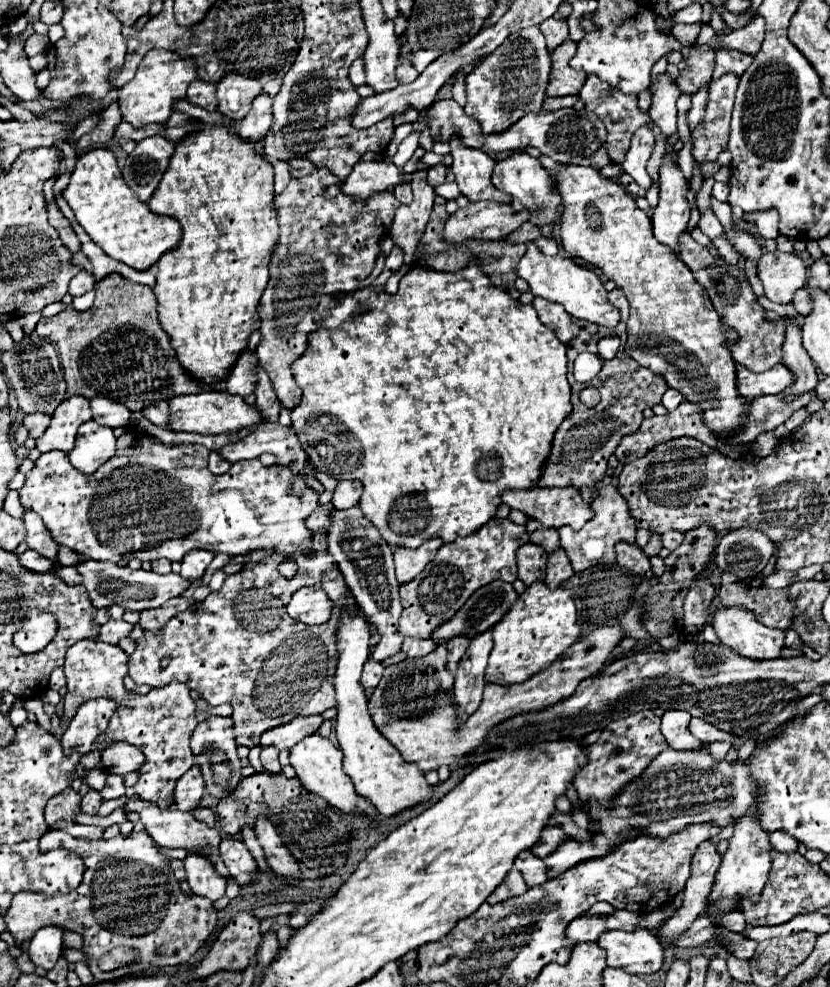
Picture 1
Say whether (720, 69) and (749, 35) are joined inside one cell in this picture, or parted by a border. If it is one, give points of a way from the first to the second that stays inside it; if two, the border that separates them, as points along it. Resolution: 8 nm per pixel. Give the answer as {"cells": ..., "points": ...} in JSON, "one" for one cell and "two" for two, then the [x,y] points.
{"cells":"two","points":[[716,54],[718,53],[718,50],[737,50],[754,56]]}

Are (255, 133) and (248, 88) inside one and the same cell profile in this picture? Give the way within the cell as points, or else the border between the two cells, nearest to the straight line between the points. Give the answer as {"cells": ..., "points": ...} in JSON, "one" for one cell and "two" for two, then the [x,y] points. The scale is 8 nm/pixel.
{"cells":"two","points":[[237,123],[239,121],[242,121],[247,116],[247,113],[249,113],[249,111],[252,109],[253,99],[263,91]]}

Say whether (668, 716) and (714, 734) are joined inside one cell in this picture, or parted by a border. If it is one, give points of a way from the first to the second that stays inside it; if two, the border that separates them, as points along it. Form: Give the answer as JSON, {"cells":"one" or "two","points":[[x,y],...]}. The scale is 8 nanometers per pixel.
{"cells":"two","points":[[692,716],[692,719],[690,720],[688,726],[690,733],[692,733],[698,740],[701,740],[702,742],[708,742],[709,744]]}

